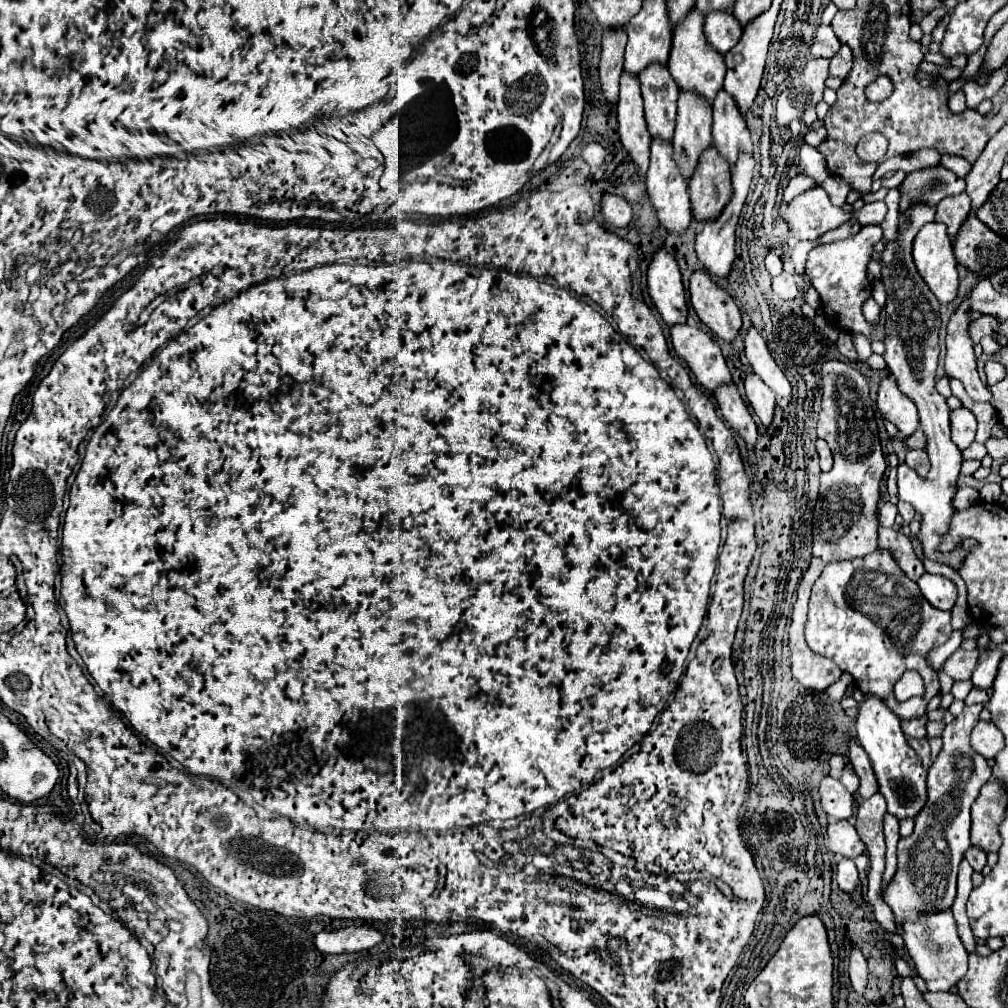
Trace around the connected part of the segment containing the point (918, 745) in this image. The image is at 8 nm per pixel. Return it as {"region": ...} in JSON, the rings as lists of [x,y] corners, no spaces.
{"region":[[[908,738],[908,744],[914,748],[914,752],[920,756],[924,770],[930,768],[932,760],[930,760],[930,746],[928,746],[928,738]]]}

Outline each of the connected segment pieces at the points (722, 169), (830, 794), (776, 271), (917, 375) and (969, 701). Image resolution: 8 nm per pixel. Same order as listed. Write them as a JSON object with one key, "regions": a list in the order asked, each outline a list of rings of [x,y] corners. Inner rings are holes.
{"regions":[[[[712,144],[702,156],[694,178],[688,184],[692,214],[696,222],[712,222],[732,198],[730,164]]],[[[824,776],[820,782],[822,808],[832,820],[842,820],[852,816],[852,794],[832,776]]],[[[772,252],[766,256],[765,266],[772,277],[779,275],[783,271],[783,262],[781,258]]],[[[912,204],[908,210],[900,212],[900,228],[898,238],[886,242],[886,250],[880,256],[882,264],[882,282],[886,286],[886,338],[884,338],[884,360],[888,370],[894,374],[896,384],[902,394],[906,394],[918,408],[920,428],[926,434],[926,450],[932,462],[932,468],[926,478],[920,478],[912,468],[898,468],[898,498],[910,502],[916,512],[922,514],[922,526],[918,540],[922,544],[922,552],[926,558],[950,566],[954,572],[960,570],[970,550],[976,548],[976,540],[962,540],[954,550],[942,552],[940,542],[944,534],[950,530],[952,514],[956,508],[952,500],[958,490],[958,476],[962,466],[962,454],[958,446],[950,440],[950,408],[946,406],[946,398],[940,396],[934,388],[934,372],[938,364],[938,328],[940,328],[940,314],[938,314],[938,300],[920,278],[914,258],[912,258],[912,242],[918,230],[934,220],[936,206],[930,204]]],[[[972,688],[972,692],[968,694],[968,698],[964,700],[964,703],[968,706],[976,704],[976,702],[986,704],[988,698],[990,698],[990,694],[992,694],[992,690],[978,690],[978,688]]]]}

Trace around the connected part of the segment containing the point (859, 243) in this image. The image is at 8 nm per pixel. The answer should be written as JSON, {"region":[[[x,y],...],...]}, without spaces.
{"region":[[[862,226],[858,234],[848,236],[846,240],[840,242],[830,242],[830,244],[820,244],[810,250],[808,260],[806,260],[806,274],[812,280],[816,292],[820,294],[822,308],[826,316],[846,332],[860,332],[868,338],[884,338],[884,312],[880,316],[880,326],[872,328],[864,316],[862,316],[862,304],[866,298],[870,298],[870,288],[872,284],[866,278],[866,264],[870,262],[872,254],[872,244],[882,240],[882,228],[880,226]]]}

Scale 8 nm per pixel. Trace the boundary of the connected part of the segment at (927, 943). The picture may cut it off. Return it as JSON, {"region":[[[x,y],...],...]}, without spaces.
{"region":[[[944,910],[934,916],[922,916],[918,922],[904,924],[904,942],[908,954],[916,962],[918,974],[926,980],[930,992],[946,992],[950,990],[960,978],[964,978],[968,970],[968,952],[956,932],[956,922],[950,910]]]}

